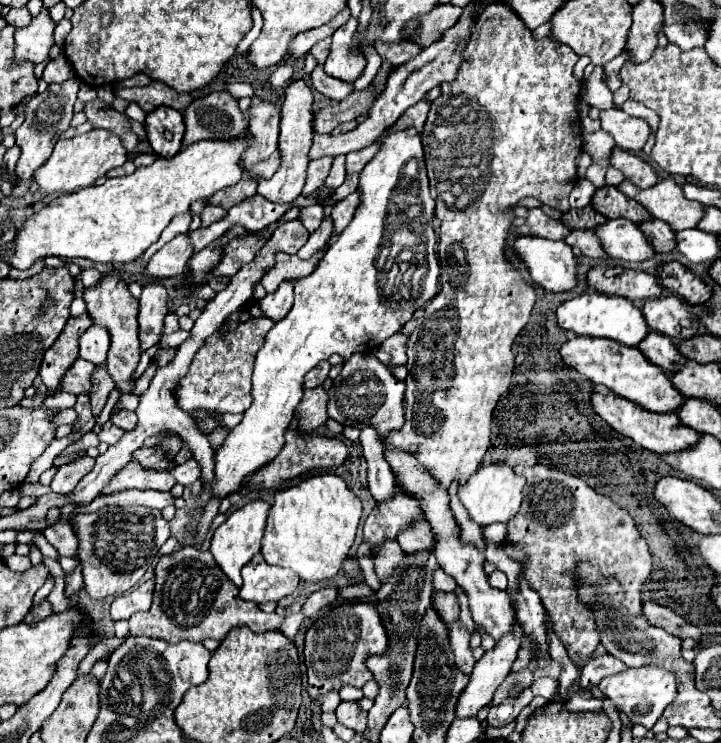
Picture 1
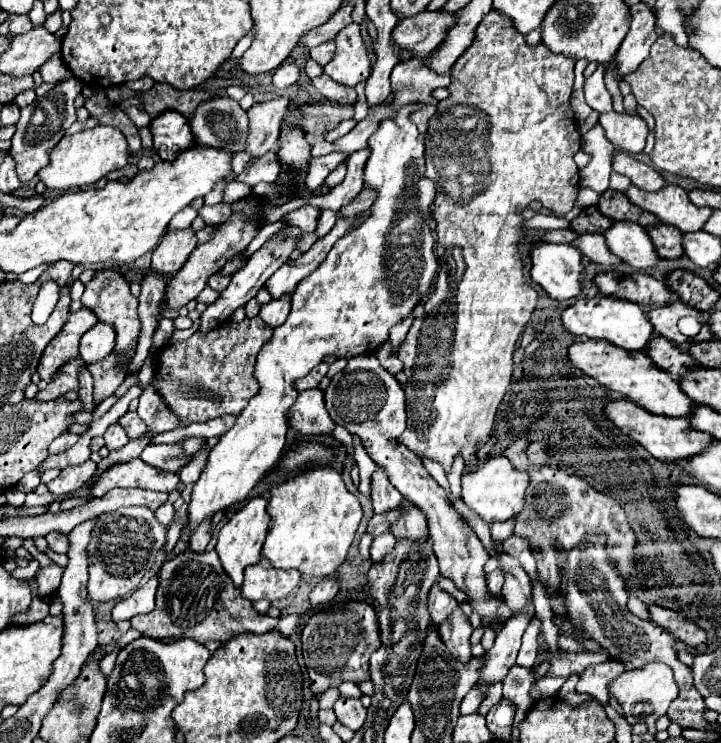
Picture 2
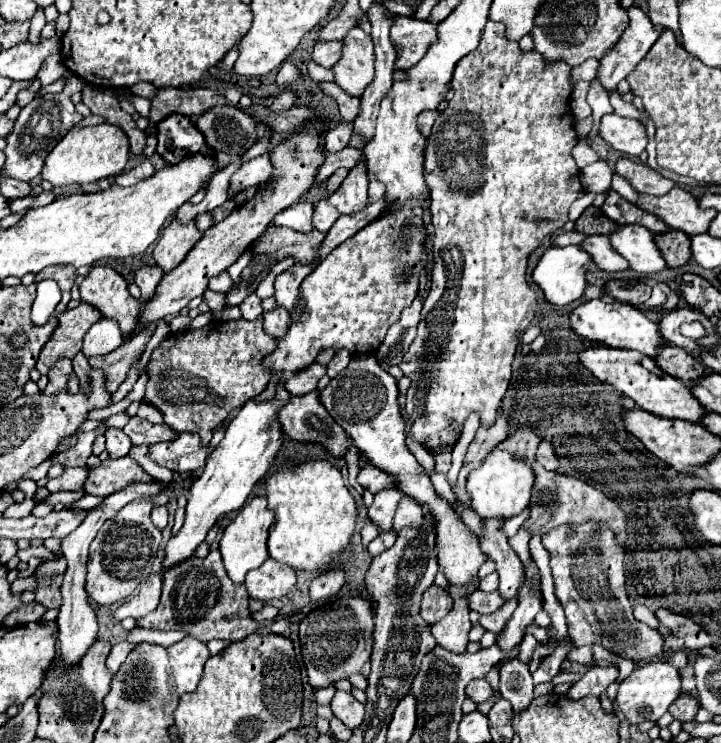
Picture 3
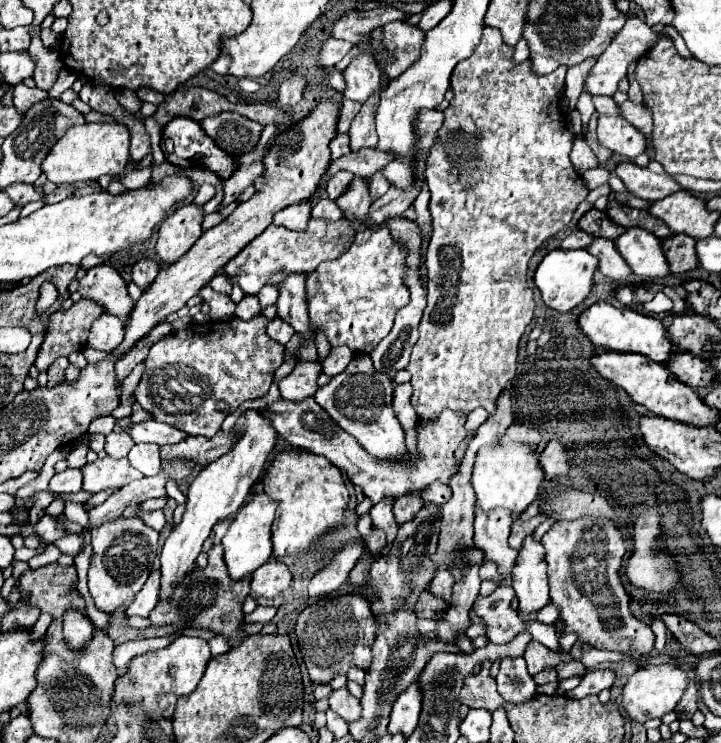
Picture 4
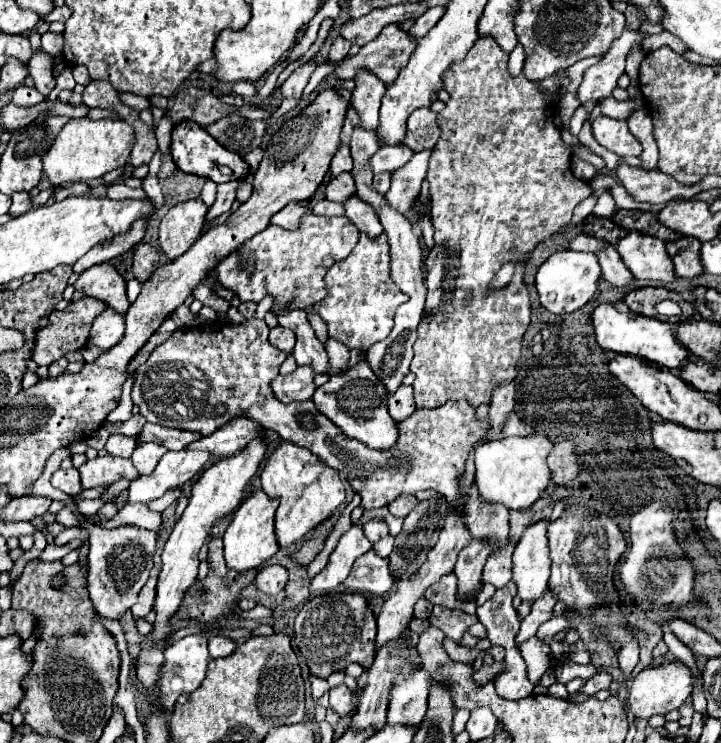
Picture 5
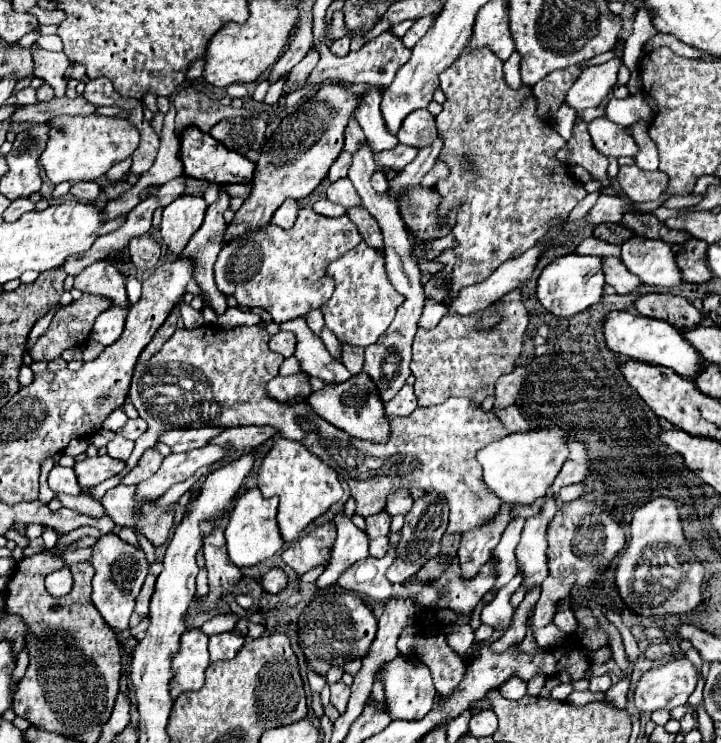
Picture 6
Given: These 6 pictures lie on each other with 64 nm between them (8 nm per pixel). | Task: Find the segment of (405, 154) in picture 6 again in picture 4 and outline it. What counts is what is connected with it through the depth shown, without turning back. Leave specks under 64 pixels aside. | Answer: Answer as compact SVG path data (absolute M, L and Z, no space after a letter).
M360 148L360 152L350 152L346 156L340 156L336 160L330 160L330 166L326 170L326 176L336 174L338 170L350 170L356 176L370 178L372 174L376 174L390 160L392 160L390 154L372 152L372 148Z

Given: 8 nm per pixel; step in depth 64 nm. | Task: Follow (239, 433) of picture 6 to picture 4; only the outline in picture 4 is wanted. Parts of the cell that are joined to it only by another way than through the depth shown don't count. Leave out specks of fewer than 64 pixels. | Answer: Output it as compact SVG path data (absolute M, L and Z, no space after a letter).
M218 432L214 438L204 438L204 436L188 436L178 444L172 446L160 446L160 458L176 458L180 456L182 460L192 460L196 466L206 466L214 462L218 456L226 454L232 448L232 436L230 432Z

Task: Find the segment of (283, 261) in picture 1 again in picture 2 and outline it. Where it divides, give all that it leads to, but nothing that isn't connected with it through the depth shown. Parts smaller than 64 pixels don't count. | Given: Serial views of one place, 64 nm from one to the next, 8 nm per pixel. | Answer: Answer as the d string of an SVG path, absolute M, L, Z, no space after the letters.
M338 220L334 224L334 228L330 230L328 236L324 236L318 244L314 244L302 258L298 260L288 260L286 264L282 264L270 278L268 278L268 292L274 296L274 298L280 298L282 294L292 294L296 284L306 278L308 274L312 274L318 264L326 258L326 252L334 246L334 242L338 238L342 238L348 228L352 228L352 224L356 224L356 220Z

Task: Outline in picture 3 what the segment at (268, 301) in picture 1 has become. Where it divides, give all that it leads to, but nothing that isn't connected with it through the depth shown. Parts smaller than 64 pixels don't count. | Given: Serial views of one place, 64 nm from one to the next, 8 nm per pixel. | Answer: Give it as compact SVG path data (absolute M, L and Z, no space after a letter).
M276 306L276 308L270 310L270 312L264 312L262 318L264 318L264 330L266 330L270 336L274 336L274 338L280 338L280 336L286 332L288 322L290 322L288 310L286 310L286 308L280 308L280 306Z

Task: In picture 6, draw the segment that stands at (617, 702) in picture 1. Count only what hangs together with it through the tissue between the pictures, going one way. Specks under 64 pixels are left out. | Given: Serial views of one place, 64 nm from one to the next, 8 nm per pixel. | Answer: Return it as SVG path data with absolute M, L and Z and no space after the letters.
M678 658L660 668L650 668L640 676L634 690L634 704L640 714L684 706L696 682L698 674L694 664L688 658Z

